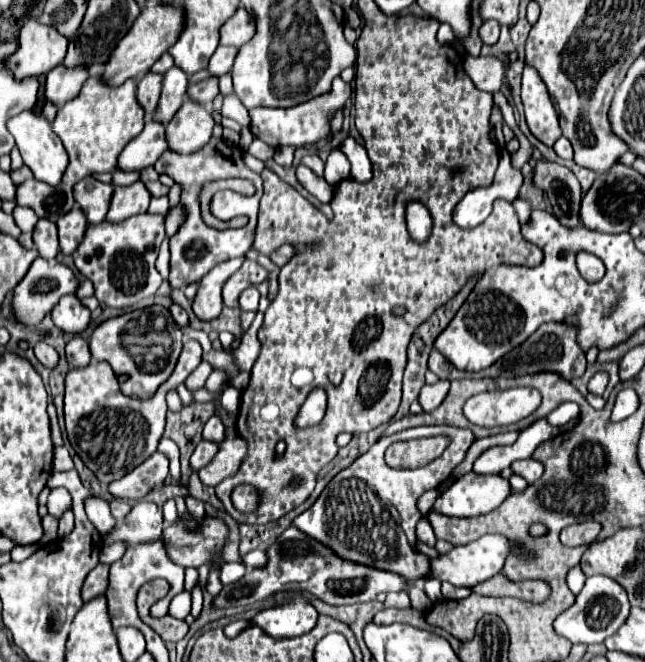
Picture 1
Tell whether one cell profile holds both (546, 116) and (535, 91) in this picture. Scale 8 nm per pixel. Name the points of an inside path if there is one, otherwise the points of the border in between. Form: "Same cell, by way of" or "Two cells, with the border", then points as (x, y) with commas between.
Same cell, by way of (541, 103)

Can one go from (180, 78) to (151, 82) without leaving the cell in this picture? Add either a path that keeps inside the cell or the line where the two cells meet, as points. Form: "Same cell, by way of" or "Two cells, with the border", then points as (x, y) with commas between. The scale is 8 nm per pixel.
Two cells, with the border (151, 120), (152, 113), (156, 110), (156, 107), (158, 106), (161, 92), (163, 92), (163, 74)

